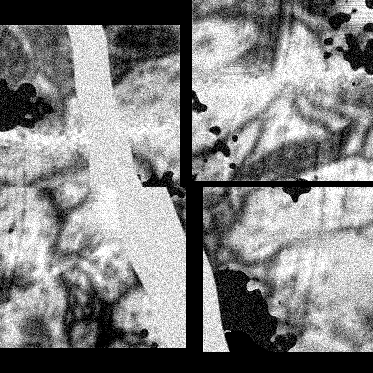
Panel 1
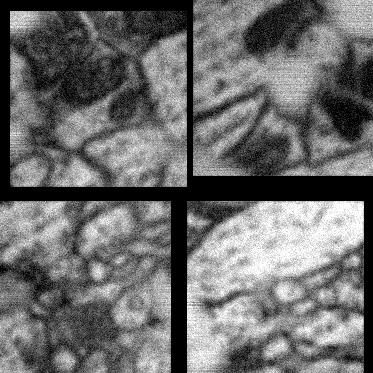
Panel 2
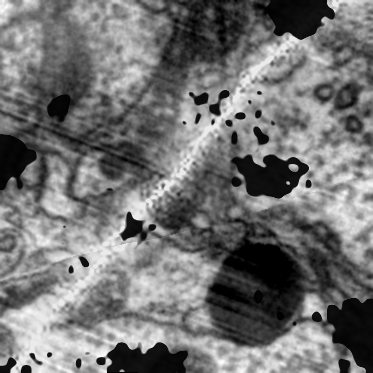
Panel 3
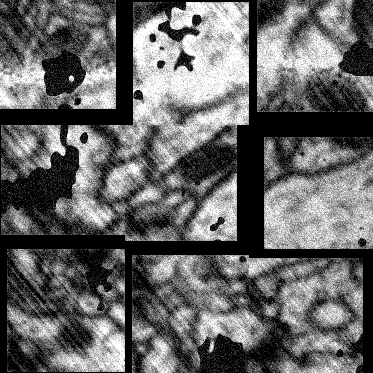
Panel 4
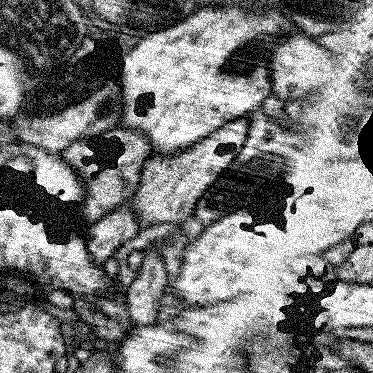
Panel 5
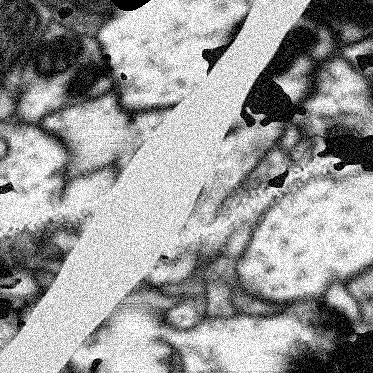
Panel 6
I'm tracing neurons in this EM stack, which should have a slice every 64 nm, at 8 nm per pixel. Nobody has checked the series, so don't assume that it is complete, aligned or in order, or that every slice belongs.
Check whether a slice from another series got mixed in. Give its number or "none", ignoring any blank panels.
3

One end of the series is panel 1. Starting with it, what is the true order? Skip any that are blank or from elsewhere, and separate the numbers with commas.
1, 5, 2, 6, 4

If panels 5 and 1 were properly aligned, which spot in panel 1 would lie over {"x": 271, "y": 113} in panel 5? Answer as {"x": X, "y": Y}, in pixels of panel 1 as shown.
{"x": 294, "y": 105}

